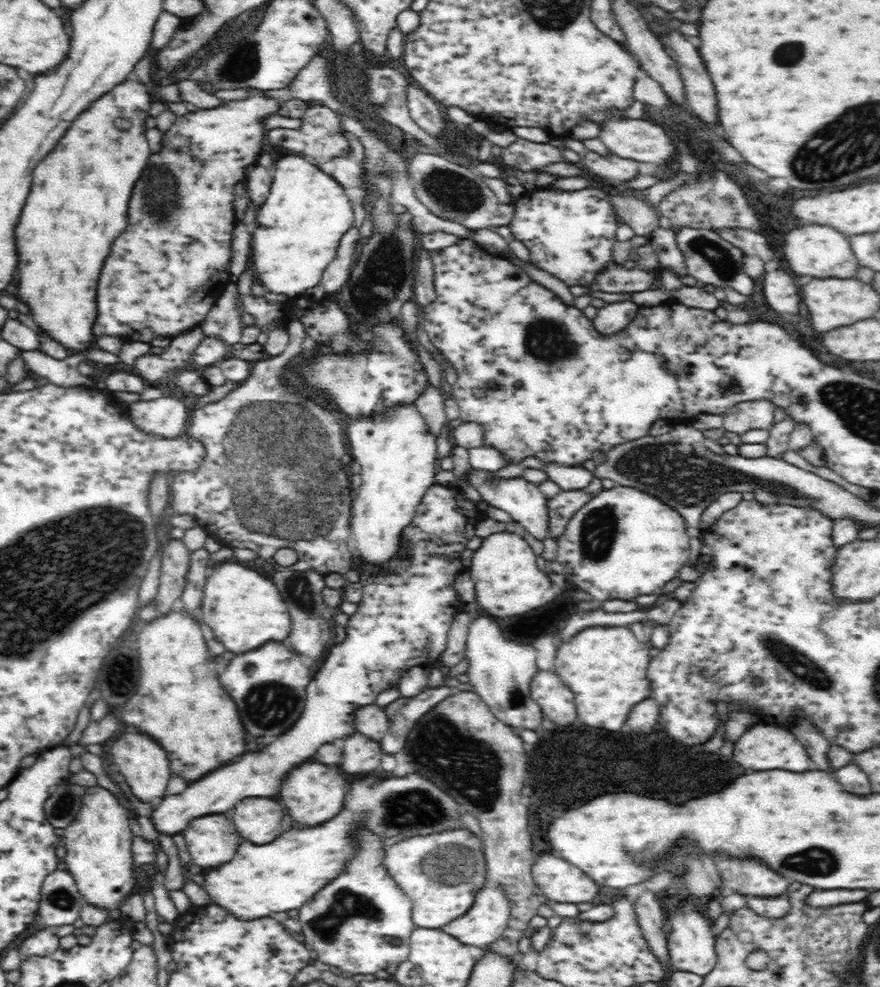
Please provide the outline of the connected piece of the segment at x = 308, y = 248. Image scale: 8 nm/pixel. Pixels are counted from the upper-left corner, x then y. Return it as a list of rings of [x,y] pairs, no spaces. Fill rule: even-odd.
[[[286,155],[272,168],[273,177],[269,195],[257,212],[256,232],[251,234],[249,256],[254,266],[252,276],[262,284],[266,292],[300,298],[306,290],[318,286],[326,267],[336,258],[342,236],[354,226],[352,203],[344,193],[343,186],[311,160],[300,155]]]

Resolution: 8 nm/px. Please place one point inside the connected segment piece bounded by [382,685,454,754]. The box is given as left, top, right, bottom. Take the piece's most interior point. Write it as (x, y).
(403, 713)

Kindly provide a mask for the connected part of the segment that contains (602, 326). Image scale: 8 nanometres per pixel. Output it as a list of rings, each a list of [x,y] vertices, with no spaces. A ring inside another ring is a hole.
[[[630,300],[608,303],[598,309],[593,324],[601,334],[612,336],[632,322],[640,307]]]

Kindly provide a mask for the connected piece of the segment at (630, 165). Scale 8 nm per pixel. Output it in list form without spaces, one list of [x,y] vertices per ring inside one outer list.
[[[568,135],[566,146],[572,152],[582,156],[582,166],[584,166],[585,171],[590,170],[596,176],[615,182],[627,182],[638,174],[640,163],[636,160],[628,160],[620,158],[618,155],[612,156],[612,154],[600,156],[596,152],[586,150],[586,147],[578,139],[570,138],[571,136]]]

